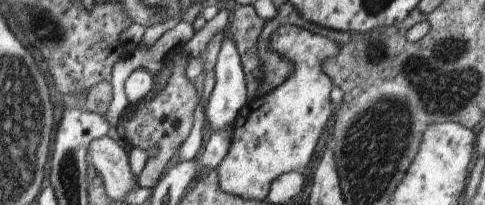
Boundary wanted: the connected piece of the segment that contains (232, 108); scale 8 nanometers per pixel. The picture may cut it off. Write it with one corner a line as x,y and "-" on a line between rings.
230,36
225,37
222,41
216,65
214,66
214,75
216,80
215,86
205,107
205,125
207,132
211,133
222,131
226,127
232,128
238,113
240,113
240,110
245,110
245,105
248,101
248,88
246,87
244,68
242,61
240,61
240,54

